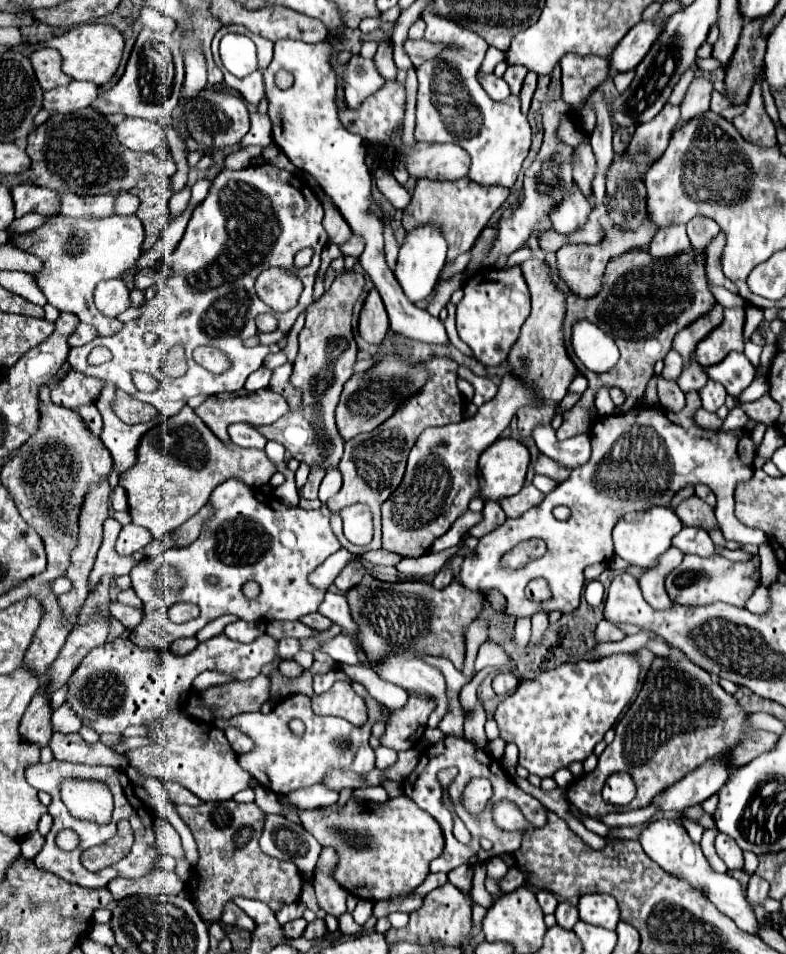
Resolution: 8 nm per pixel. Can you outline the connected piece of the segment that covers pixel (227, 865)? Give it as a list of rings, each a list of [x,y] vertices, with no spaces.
[[[219,801],[219,803],[201,803],[197,807],[175,805],[179,817],[191,829],[197,847],[199,847],[199,865],[191,869],[189,891],[193,903],[197,905],[201,917],[209,923],[219,921],[223,905],[235,895],[263,901],[277,913],[283,905],[295,903],[301,897],[303,875],[293,861],[279,861],[259,847],[259,837],[263,833],[265,813],[257,803],[237,803],[237,801]]]

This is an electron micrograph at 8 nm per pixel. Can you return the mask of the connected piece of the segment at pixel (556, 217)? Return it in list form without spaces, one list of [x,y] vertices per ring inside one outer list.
[[[573,181],[569,193],[563,195],[563,199],[549,211],[549,219],[555,231],[569,235],[587,223],[589,213],[591,213],[591,203]]]

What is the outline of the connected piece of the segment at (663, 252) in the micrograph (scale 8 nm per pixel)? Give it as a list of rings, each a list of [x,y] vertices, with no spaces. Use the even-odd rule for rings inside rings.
[[[669,225],[657,231],[657,235],[653,237],[651,245],[649,245],[649,253],[653,257],[669,257],[675,253],[681,253],[685,249],[689,249],[689,237],[685,233],[685,225]]]

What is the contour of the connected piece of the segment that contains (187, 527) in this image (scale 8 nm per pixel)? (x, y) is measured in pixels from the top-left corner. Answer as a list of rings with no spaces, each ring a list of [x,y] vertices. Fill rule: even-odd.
[[[203,507],[195,517],[191,517],[183,527],[179,527],[179,529],[175,531],[175,535],[177,535],[177,547],[185,547],[185,545],[189,545],[191,541],[195,541],[195,539],[199,537],[199,533],[201,533],[203,523],[205,523],[211,515],[213,515],[213,509],[211,509],[211,507]]]

